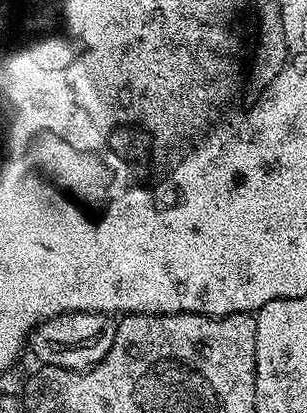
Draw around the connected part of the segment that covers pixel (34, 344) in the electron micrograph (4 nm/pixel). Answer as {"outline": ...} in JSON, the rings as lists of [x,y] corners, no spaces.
{"outline":[[[62,312],[44,320],[29,336],[29,352],[36,356],[40,365],[52,364],[58,368],[82,370],[99,364],[109,354],[115,337],[117,320],[105,312]]]}

